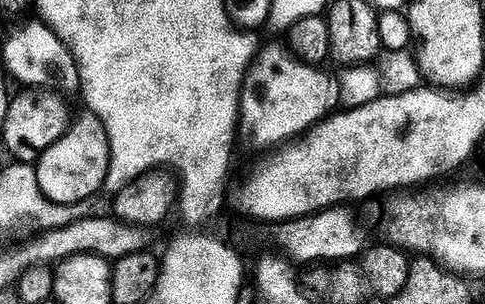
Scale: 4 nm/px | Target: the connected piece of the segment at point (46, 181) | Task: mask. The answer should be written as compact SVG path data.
M82 114L54 144L52 151L41 155L35 166L41 195L53 206L77 206L92 194L100 195L105 185L109 171L109 137L95 115Z

